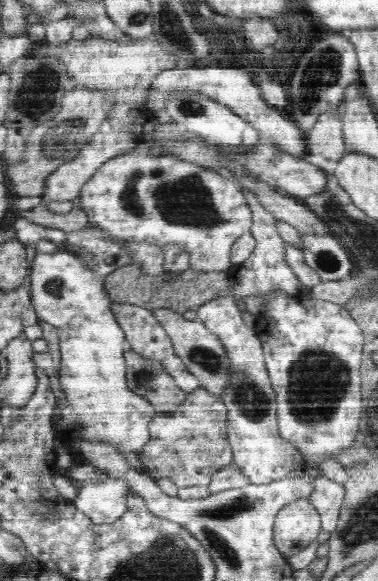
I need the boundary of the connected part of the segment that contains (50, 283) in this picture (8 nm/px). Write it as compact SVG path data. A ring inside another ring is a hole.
M56 252L55 254L37 254L35 260L33 260L33 264L31 264L31 302L33 303L33 307L35 307L35 313L37 313L38 320L43 320L55 326L58 329L59 337L60 337L60 353L61 353L61 360L60 360L60 368L59 368L59 384L61 390L65 394L67 394L67 404L63 404L62 402L57 402L57 408L53 410L53 428L54 432L57 437L60 437L63 442L62 444L72 450L75 454L73 456L73 462L77 462L78 456L80 453L76 451L76 444L74 444L75 439L81 438L83 440L87 439L89 441L103 441L103 443L107 443L109 445L113 445L125 459L127 459L127 463L129 465L133 465L139 473L145 473L146 470L140 461L139 454L142 451L142 446L145 446L145 443L150 439L150 432L149 432L149 422L151 419L156 416L156 406L149 400L144 399L141 394L135 393L135 391L129 389L129 384L127 382L126 376L126 360L124 357L125 349L127 348L127 342L125 342L125 333L123 333L123 328L119 326L117 323L117 319L115 315L113 315L112 310L112 300L110 300L108 296L108 291L105 290L104 286L104 277L101 277L99 274L95 273L92 268L83 262L83 260L77 256L75 253L70 252Z

